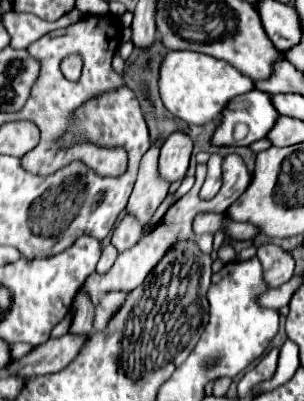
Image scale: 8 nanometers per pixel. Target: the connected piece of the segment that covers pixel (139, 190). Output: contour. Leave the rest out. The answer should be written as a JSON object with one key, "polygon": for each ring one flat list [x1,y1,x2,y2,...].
{"polygon":[[156,140,144,154,140,162,140,170,138,170,138,180,134,184,132,196,126,206,126,210,134,214,140,220,140,224,146,224,152,218,154,210,166,198,168,188,170,188,170,184,164,182,158,172,160,146,162,146,162,140]]}

